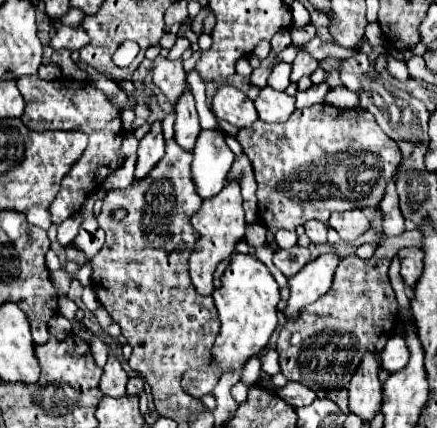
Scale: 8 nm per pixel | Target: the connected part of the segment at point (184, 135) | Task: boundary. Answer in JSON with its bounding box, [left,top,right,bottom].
[175,92,201,152]

